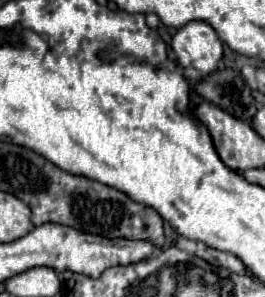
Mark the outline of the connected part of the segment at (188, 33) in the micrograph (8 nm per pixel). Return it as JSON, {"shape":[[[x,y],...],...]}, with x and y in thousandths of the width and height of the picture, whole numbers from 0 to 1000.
{"shape":[[[732,67],[679,94],[649,128],[649,168],[679,222],[725,222],[762,249],[808,242],[838,195],[830,128],[808,94],[762,67]]]}

